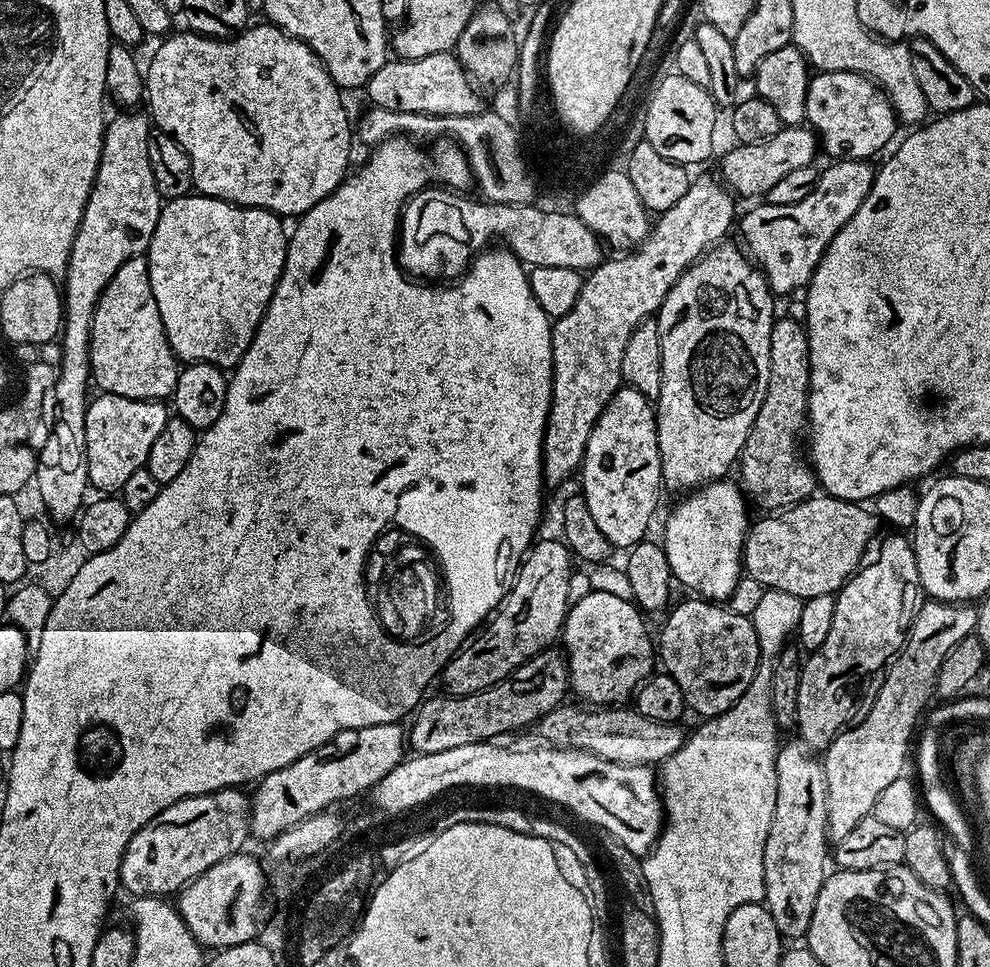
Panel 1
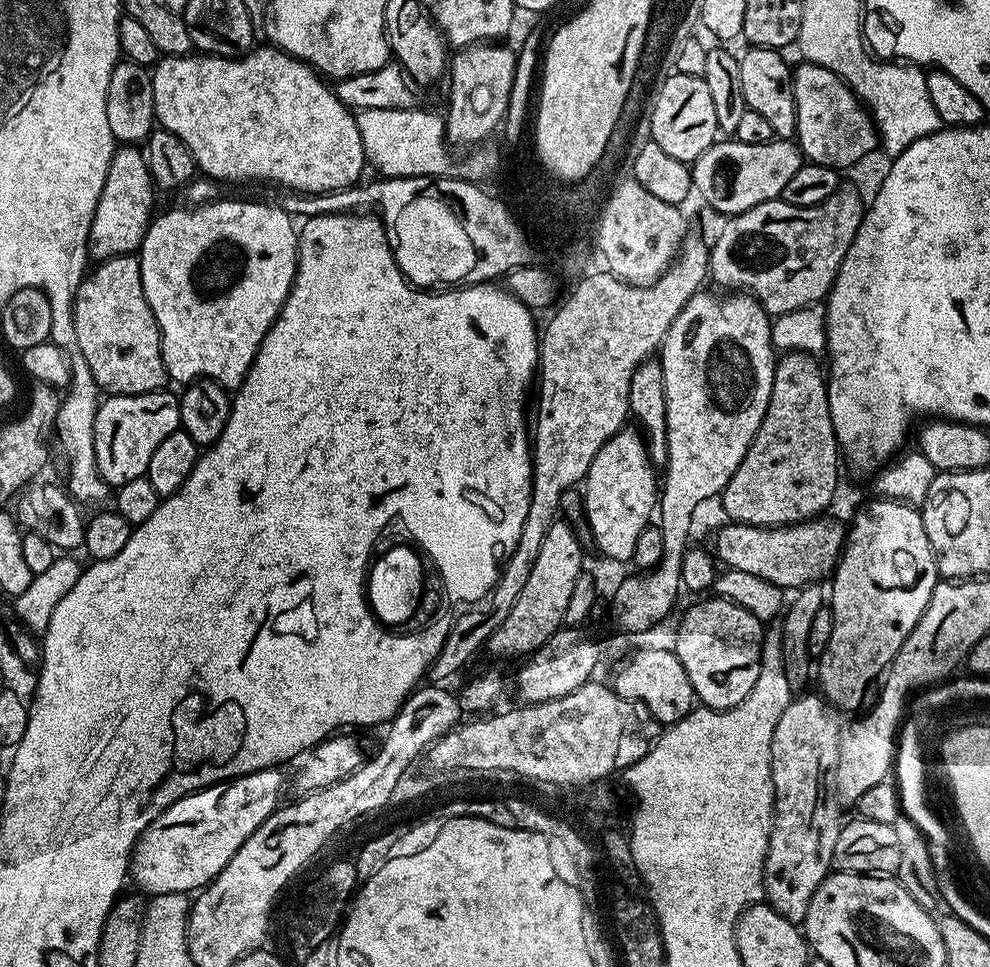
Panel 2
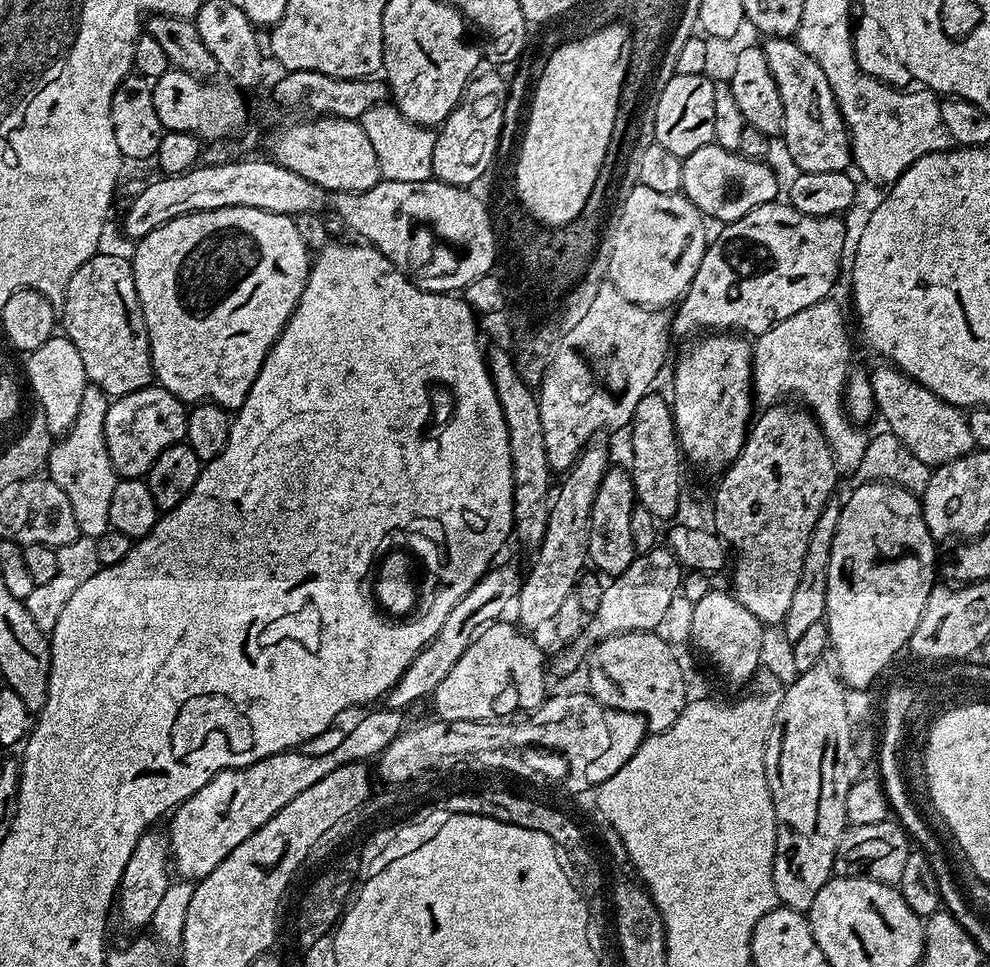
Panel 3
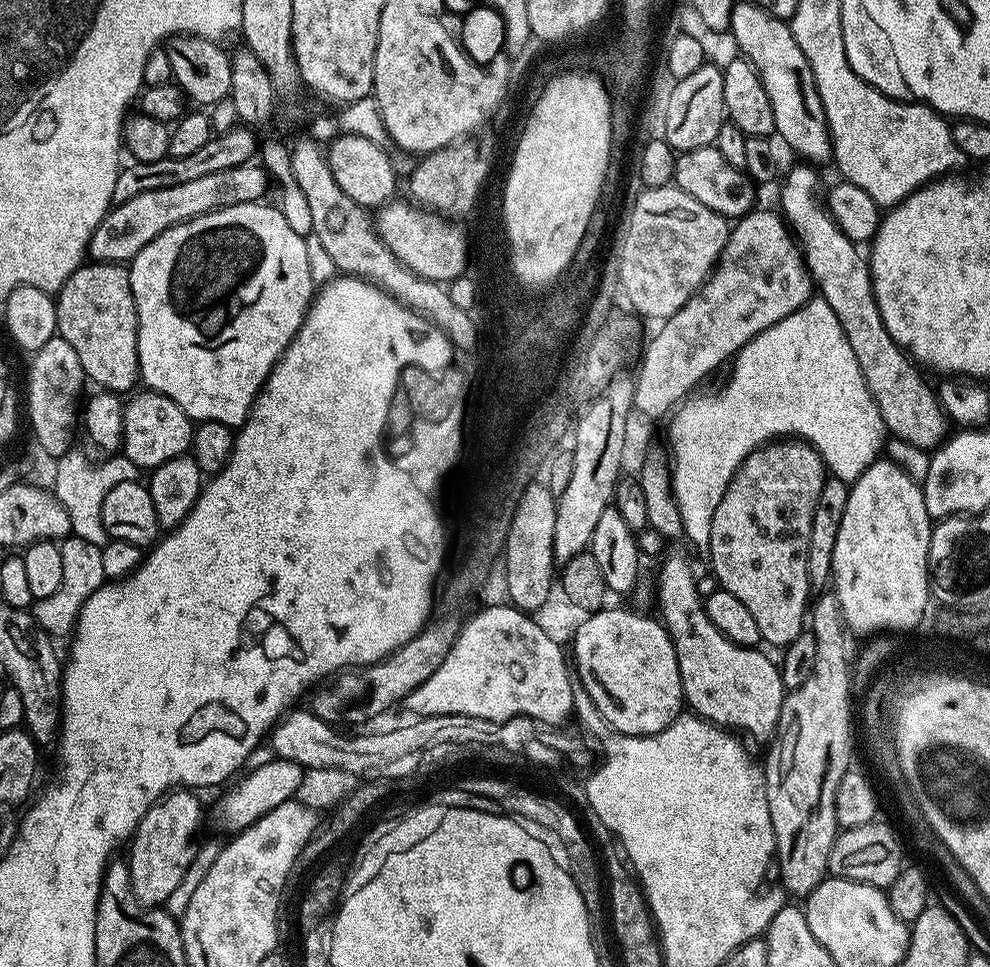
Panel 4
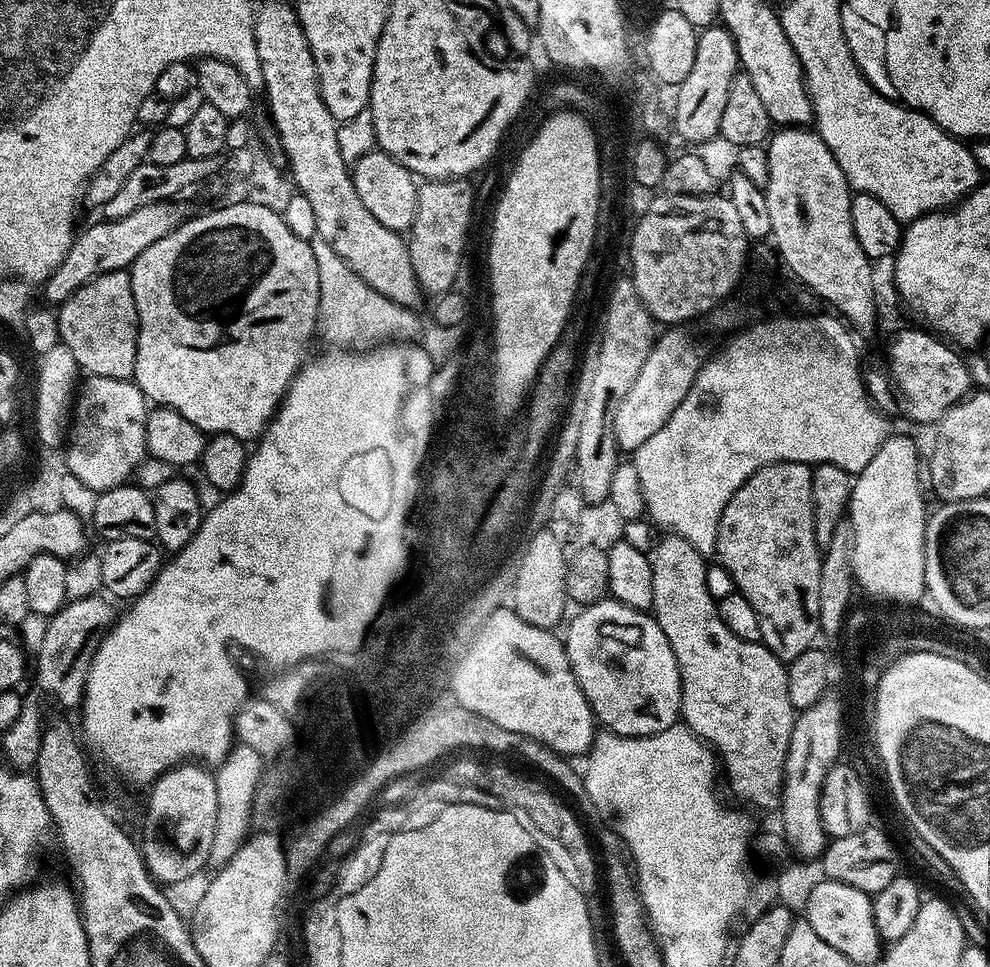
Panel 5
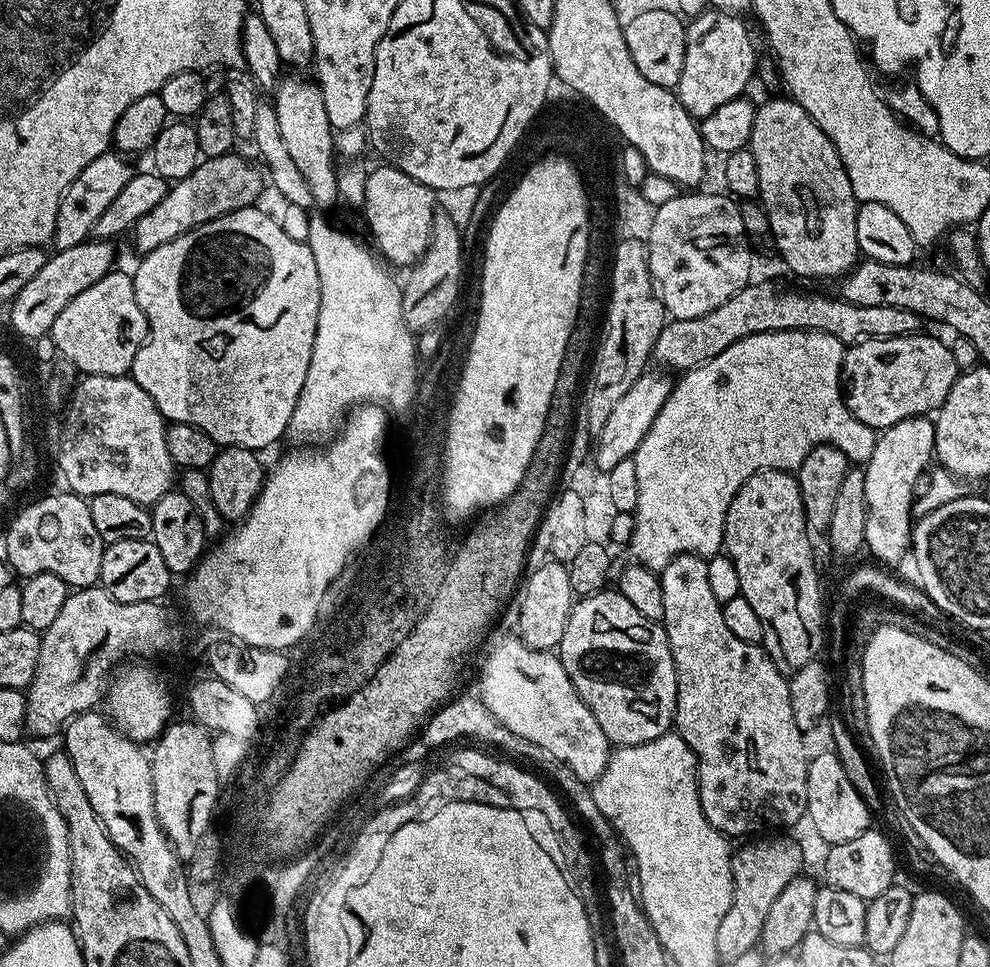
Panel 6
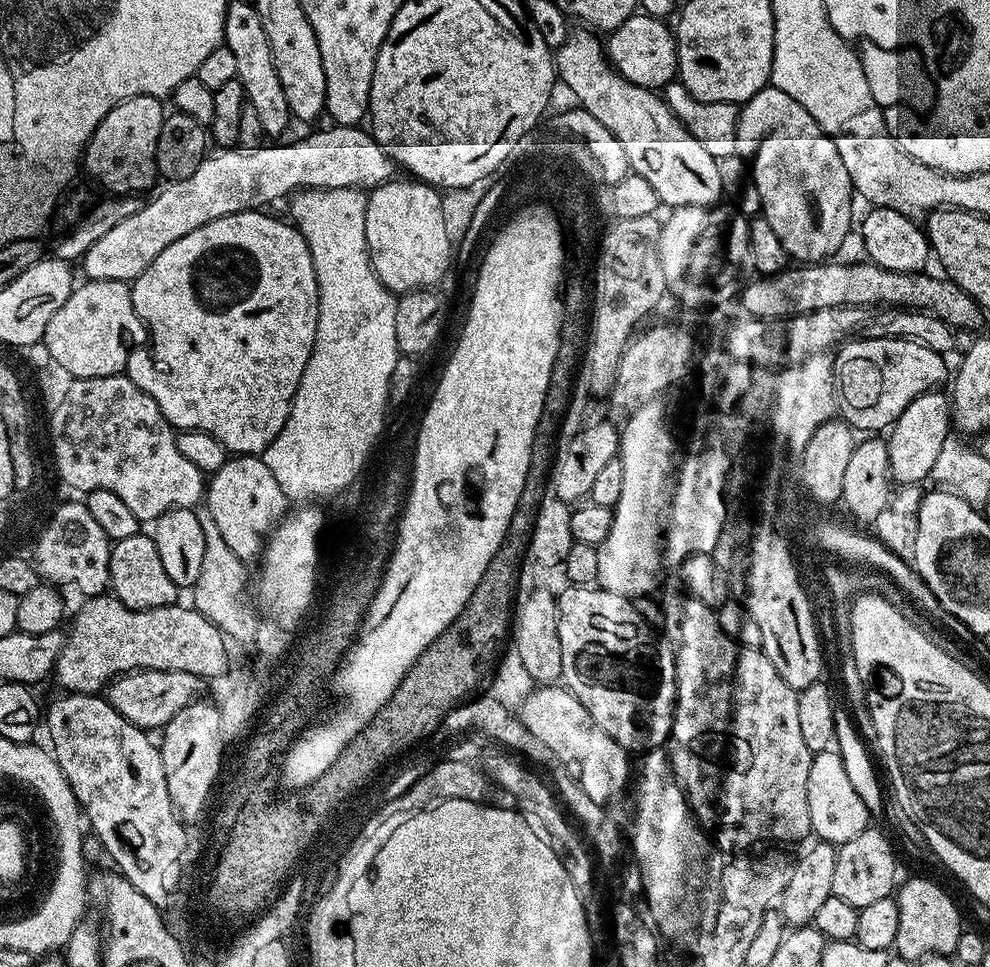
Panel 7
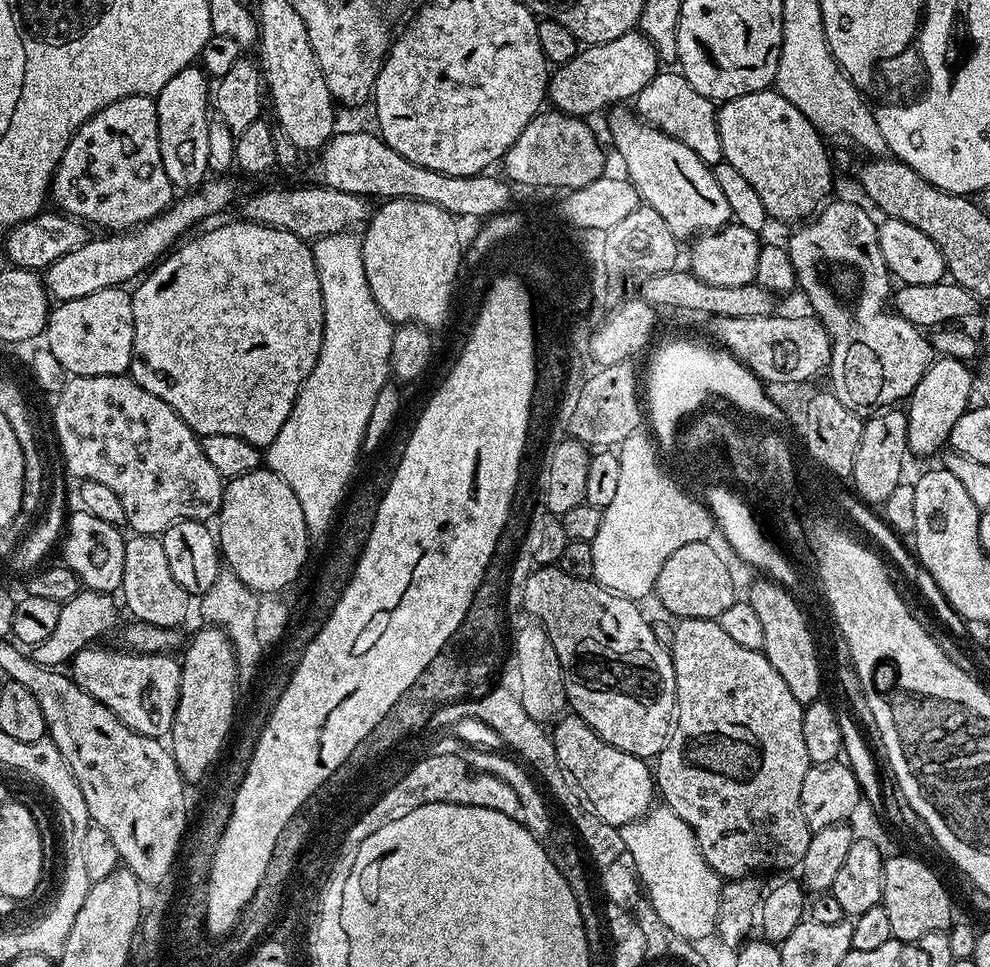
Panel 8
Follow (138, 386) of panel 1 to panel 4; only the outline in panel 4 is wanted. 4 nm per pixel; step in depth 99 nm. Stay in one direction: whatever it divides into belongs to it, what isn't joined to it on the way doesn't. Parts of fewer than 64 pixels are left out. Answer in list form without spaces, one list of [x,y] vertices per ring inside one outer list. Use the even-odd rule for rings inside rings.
[[[85,262],[68,281],[61,286],[56,302],[56,331],[58,335],[74,346],[85,377],[96,383],[95,387],[117,394],[131,393],[140,380],[138,362],[138,338],[136,337],[136,303],[130,286],[128,268],[124,264],[102,264]]]

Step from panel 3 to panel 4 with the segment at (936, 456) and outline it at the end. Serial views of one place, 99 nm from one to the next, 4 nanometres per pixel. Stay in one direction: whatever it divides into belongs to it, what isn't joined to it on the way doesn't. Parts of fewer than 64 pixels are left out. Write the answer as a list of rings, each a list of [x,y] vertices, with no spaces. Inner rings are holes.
[[[804,162],[790,169],[779,185],[779,211],[800,246],[800,254],[812,276],[819,299],[826,301],[830,310],[834,310],[838,322],[842,322],[842,334],[846,334],[854,350],[854,358],[858,358],[862,378],[866,378],[866,386],[874,402],[878,402],[885,429],[895,439],[910,443],[911,446],[935,450],[944,443],[950,432],[950,421],[944,415],[939,395],[933,385],[931,388],[924,381],[925,373],[913,363],[908,353],[896,345],[894,338],[890,338],[874,298],[869,261],[865,253],[863,256],[860,253],[863,251],[850,238],[846,238],[846,234],[842,234],[828,213],[826,192],[823,187],[820,189],[820,176],[816,172],[819,171],[815,167]]]

